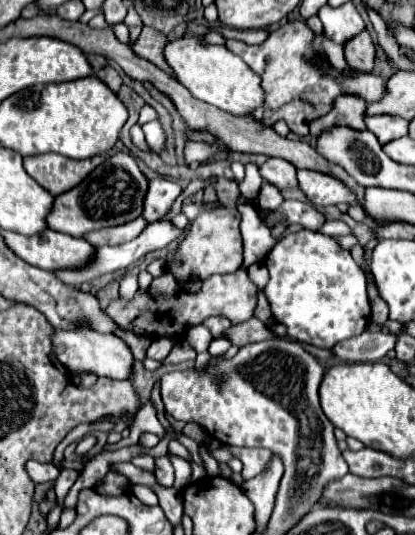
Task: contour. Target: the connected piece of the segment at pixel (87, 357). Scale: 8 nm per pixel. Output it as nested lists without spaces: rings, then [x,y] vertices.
[[[75,325],[69,331],[57,329],[53,335],[53,345],[55,345],[55,355],[57,359],[71,371],[71,373],[93,373],[95,377],[109,377],[117,381],[127,381],[133,375],[133,363],[135,357],[129,349],[129,345],[119,339],[117,335],[107,335],[107,333],[97,333],[87,329],[85,325]]]

